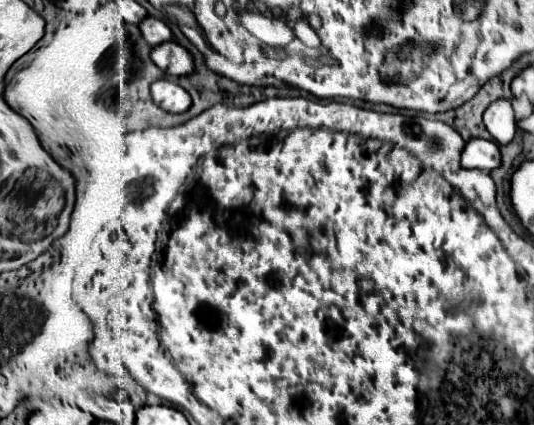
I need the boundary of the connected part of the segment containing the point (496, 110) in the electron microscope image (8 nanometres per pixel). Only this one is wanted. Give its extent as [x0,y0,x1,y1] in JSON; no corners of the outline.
[483,99,517,143]

